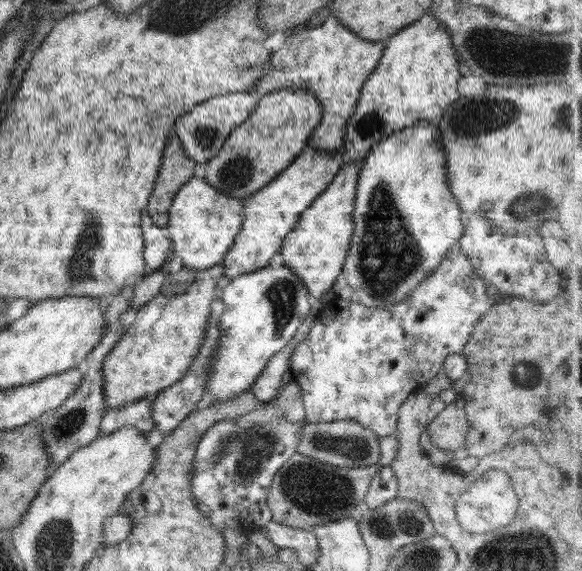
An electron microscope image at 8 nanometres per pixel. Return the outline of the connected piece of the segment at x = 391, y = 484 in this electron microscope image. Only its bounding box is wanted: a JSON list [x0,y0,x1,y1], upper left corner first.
[366,464,398,510]

